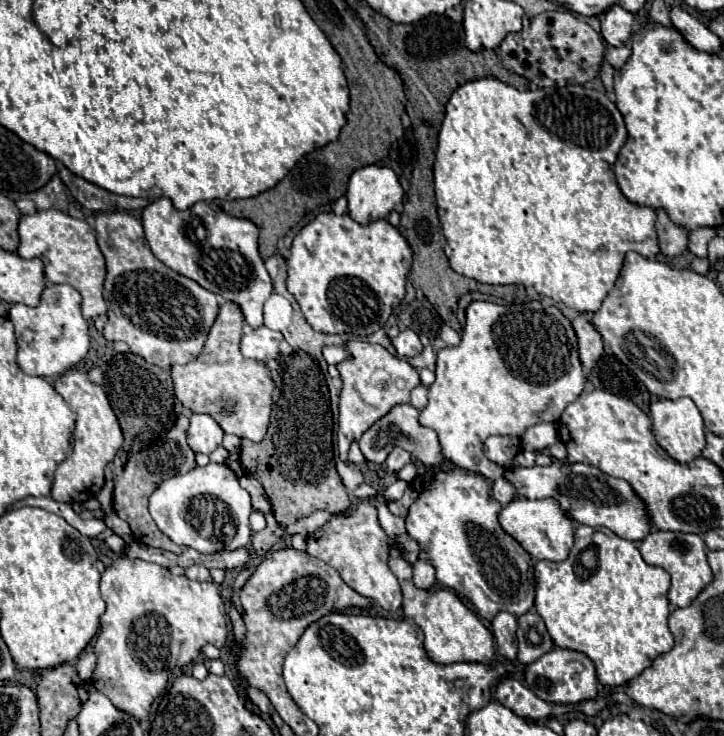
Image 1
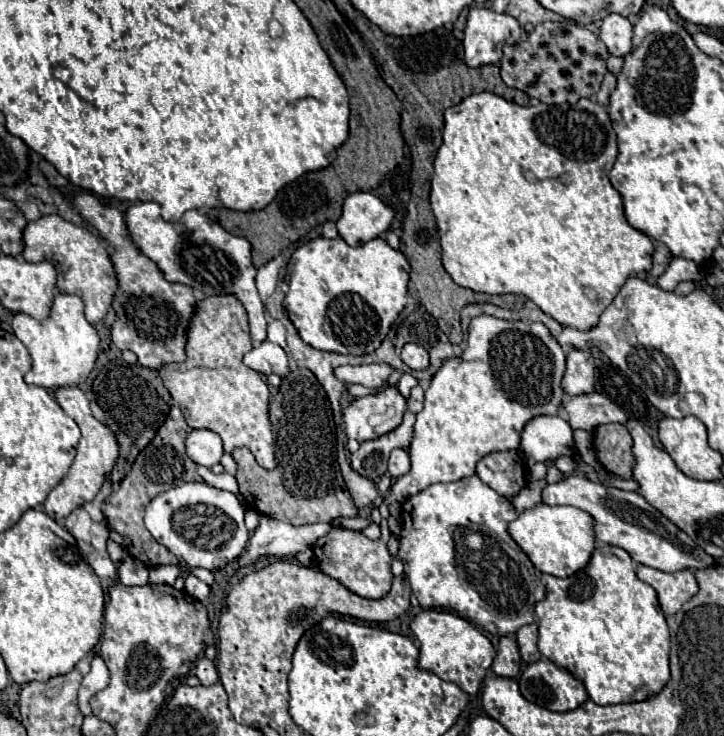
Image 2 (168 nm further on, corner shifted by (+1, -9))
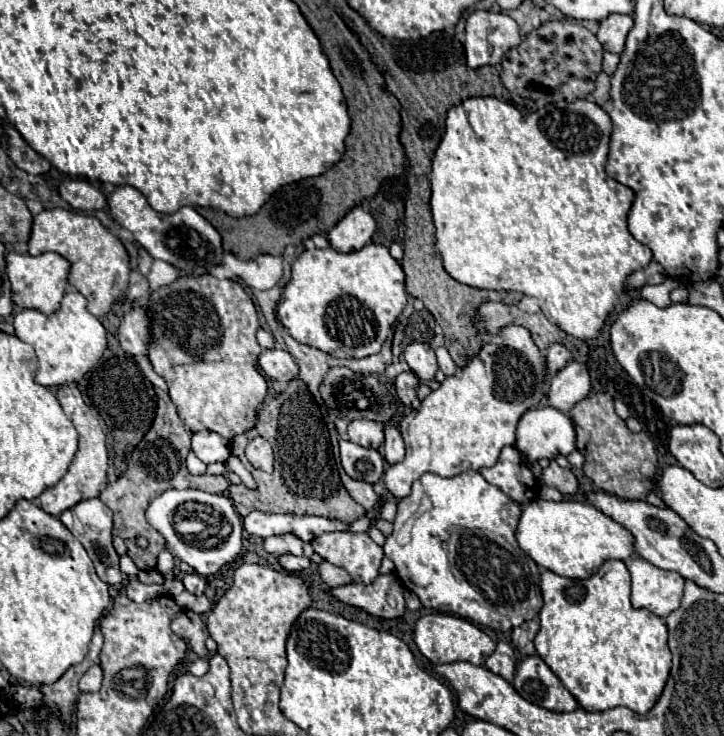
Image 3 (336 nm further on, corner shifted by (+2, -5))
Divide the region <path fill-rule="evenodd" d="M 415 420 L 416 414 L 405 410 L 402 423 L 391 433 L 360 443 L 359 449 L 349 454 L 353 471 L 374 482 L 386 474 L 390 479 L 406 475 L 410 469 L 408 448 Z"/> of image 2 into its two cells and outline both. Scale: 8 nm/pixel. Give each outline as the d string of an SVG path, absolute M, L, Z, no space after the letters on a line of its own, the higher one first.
M405 410L402 423L391 433L360 443L359 449L349 454L353 471L374 482L377 482L382 475L386 475L391 451L396 448L408 450L415 420L416 414Z
M396 448L391 451L388 460L388 472L390 479L397 479L402 475L406 475L410 469L410 457L408 450L403 448Z

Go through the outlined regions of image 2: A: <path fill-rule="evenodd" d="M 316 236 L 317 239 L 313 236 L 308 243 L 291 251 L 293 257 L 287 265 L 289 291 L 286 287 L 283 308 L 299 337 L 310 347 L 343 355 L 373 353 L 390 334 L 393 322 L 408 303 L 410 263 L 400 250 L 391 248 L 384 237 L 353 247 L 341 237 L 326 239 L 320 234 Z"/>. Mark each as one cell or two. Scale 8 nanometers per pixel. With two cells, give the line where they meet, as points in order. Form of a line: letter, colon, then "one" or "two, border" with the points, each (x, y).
A: one

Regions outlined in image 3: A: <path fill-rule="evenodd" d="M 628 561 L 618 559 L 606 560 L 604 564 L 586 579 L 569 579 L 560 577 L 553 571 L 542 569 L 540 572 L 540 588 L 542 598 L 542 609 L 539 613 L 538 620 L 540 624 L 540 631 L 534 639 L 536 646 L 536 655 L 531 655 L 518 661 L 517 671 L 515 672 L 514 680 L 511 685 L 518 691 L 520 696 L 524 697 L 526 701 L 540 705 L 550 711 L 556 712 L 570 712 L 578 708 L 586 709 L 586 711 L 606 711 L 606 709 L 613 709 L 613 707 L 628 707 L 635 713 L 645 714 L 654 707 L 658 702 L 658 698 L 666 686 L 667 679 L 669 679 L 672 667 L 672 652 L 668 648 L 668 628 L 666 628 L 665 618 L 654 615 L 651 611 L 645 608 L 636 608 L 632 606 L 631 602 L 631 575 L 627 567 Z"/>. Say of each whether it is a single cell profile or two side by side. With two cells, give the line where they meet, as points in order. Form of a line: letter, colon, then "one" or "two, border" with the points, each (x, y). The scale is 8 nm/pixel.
A: two, border (537, 654), (575, 698), (579, 707)

